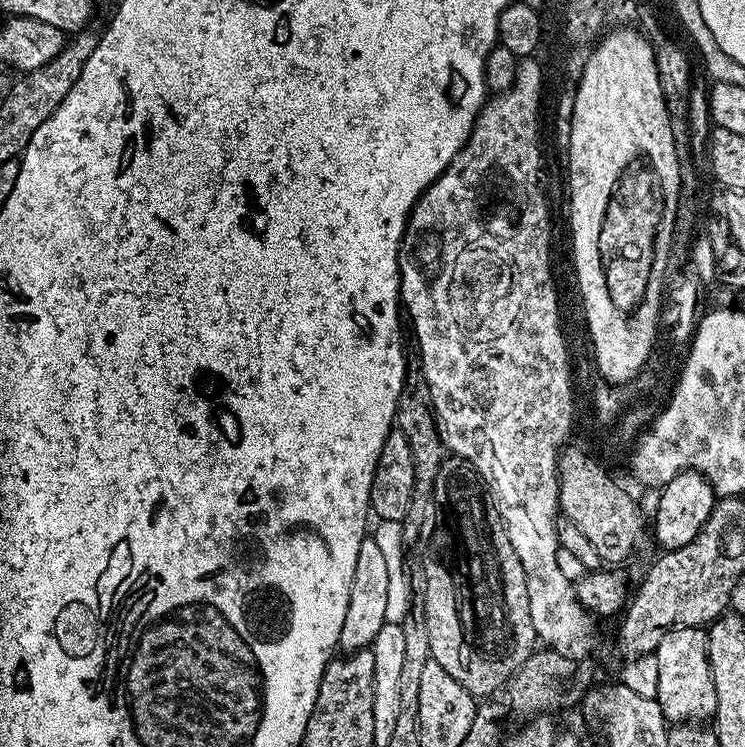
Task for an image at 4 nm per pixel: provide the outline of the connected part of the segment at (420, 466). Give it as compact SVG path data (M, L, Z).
M414 334L403 337L404 342L404 385L402 394L398 394L396 403L395 427L406 434L406 442L410 446L410 454L414 454L414 486L415 495L433 495L440 476L440 464L446 458L444 439L440 437L440 426L436 423L434 402L430 398L430 386L426 382L426 374L422 366L420 343Z

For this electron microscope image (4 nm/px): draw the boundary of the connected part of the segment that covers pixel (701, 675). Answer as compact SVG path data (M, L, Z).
M671 628L662 642L658 642L654 662L658 666L655 700L660 704L665 721L678 725L715 717L714 678L710 678L708 634L704 628Z

